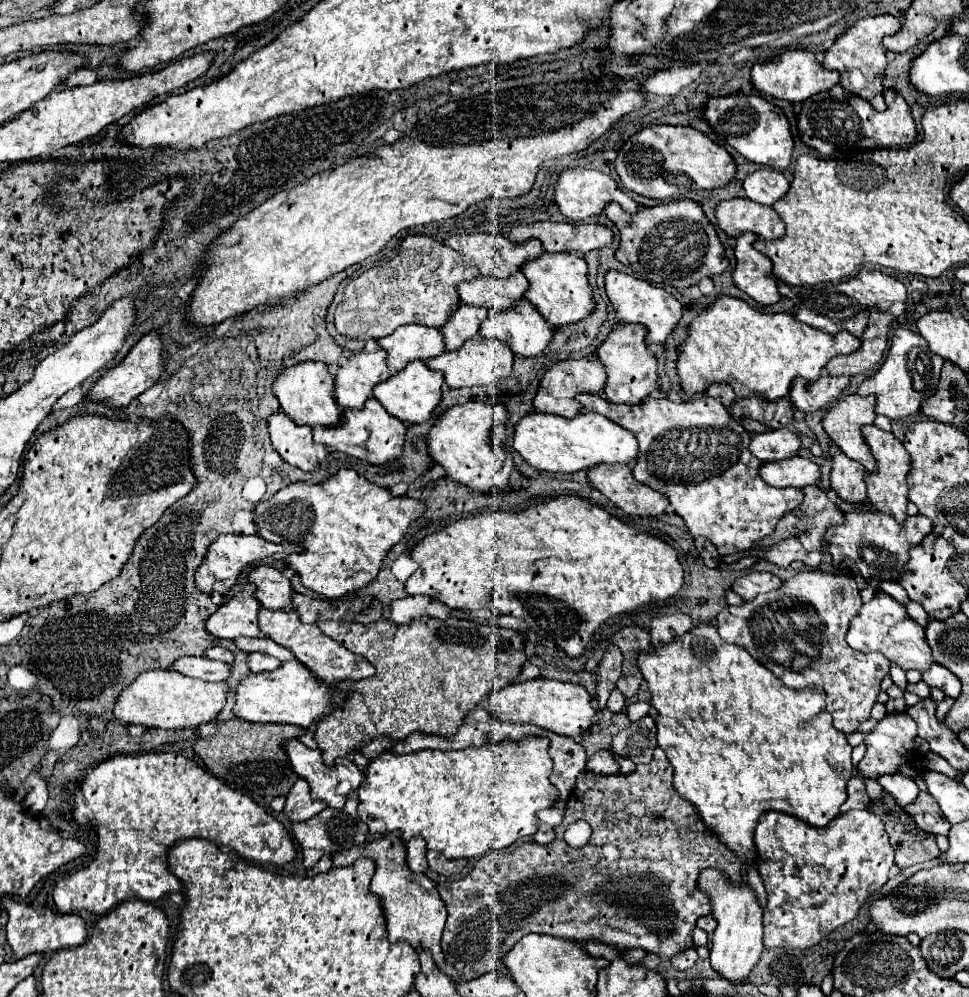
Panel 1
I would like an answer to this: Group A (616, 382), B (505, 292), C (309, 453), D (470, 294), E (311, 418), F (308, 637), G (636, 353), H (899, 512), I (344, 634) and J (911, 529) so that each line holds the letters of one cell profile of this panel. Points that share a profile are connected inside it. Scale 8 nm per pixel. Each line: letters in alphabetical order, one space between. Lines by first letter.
A G
B D
C
E
F
H
I
J

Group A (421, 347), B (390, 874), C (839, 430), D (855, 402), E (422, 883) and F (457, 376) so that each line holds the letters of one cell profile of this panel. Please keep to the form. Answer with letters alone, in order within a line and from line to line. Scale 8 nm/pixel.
A
B E
C D
F

